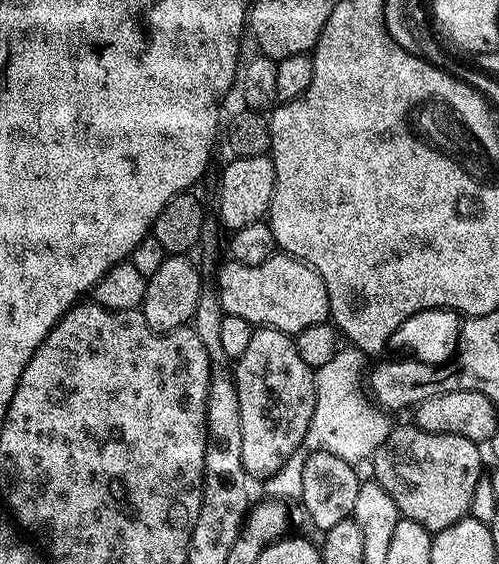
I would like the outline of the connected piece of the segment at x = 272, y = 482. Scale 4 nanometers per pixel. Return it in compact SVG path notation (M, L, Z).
M353 348L339 349L326 364L315 369L315 406L310 427L301 448L283 463L282 470L265 479L264 493L267 497L282 502L301 501L302 468L311 452L326 452L342 458L350 465L364 463L375 455L392 429L387 416L379 407L372 405L367 395L357 386L358 374L364 363L363 353Z

